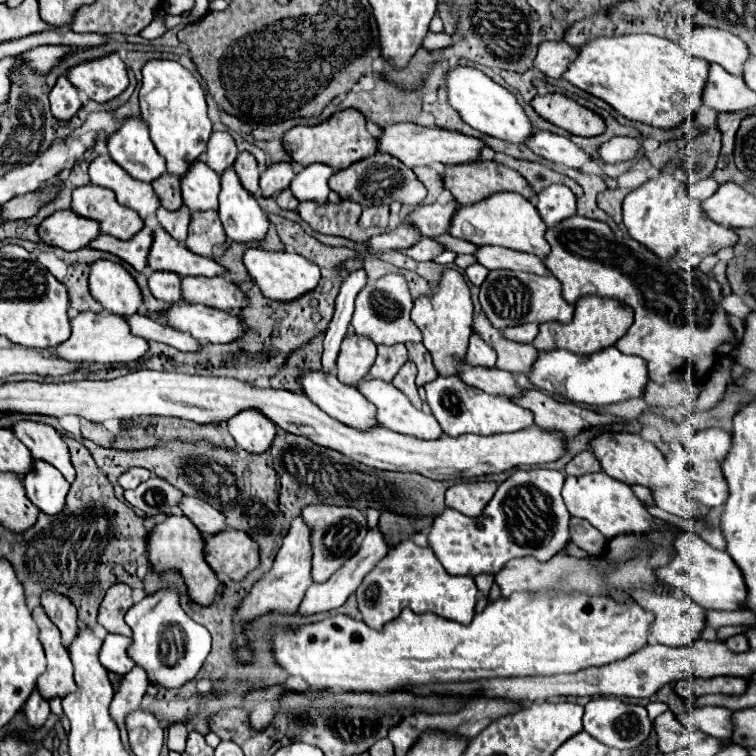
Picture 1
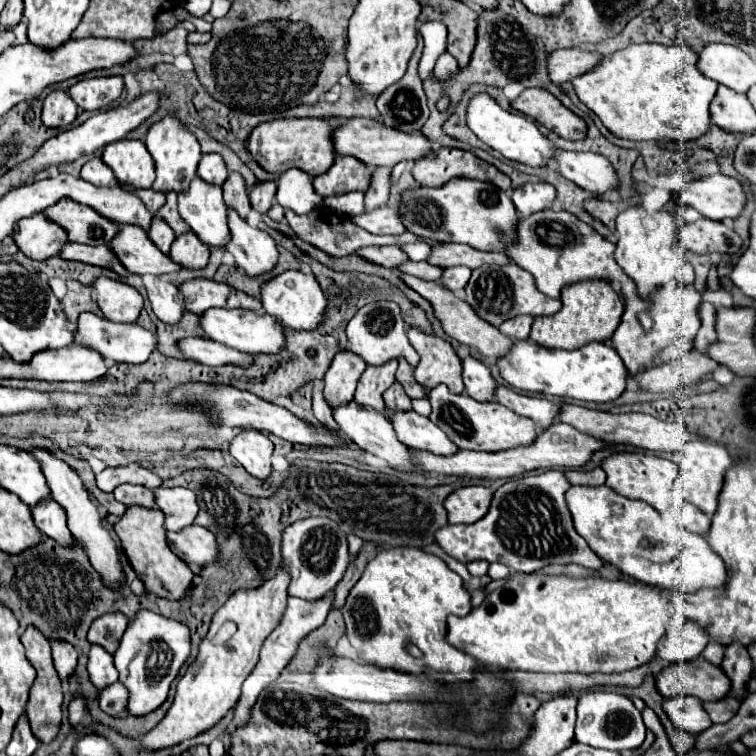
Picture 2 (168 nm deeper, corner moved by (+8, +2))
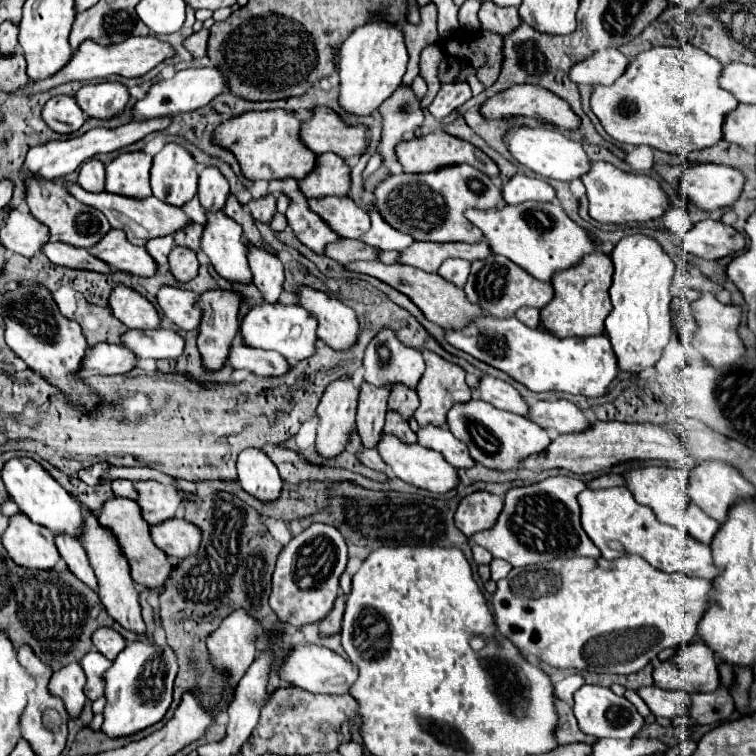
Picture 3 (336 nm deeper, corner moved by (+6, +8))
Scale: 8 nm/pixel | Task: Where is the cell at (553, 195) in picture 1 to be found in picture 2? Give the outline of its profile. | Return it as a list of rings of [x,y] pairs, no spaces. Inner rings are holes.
[[[546,182],[524,184],[512,192],[512,202],[514,202],[518,214],[524,218],[528,214],[534,214],[536,210],[552,208],[554,198],[556,198],[556,188]]]

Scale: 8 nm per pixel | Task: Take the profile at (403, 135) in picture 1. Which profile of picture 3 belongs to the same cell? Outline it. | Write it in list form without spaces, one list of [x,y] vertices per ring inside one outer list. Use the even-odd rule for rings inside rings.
[[[326,106],[314,108],[312,120],[302,124],[300,138],[316,154],[334,152],[342,158],[362,156],[370,144],[364,124],[346,124],[338,112]]]

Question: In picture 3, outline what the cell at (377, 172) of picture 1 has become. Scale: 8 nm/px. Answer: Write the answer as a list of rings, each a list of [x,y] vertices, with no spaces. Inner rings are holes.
[[[320,154],[316,158],[316,168],[298,182],[306,198],[324,196],[346,196],[350,192],[350,166],[340,158],[330,154]]]

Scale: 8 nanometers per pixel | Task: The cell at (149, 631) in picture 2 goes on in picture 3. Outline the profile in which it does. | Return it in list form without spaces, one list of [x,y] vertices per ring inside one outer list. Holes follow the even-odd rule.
[[[132,640],[118,654],[114,664],[104,674],[106,678],[106,698],[104,724],[102,730],[108,736],[128,736],[138,730],[144,730],[166,714],[172,704],[172,686],[178,674],[178,658],[172,646],[162,648],[150,640]]]

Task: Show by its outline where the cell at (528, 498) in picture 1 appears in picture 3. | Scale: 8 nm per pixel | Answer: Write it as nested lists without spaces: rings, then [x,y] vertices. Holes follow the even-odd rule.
[[[548,476],[530,486],[514,486],[504,496],[504,508],[496,524],[486,532],[470,536],[470,544],[486,548],[494,558],[508,560],[512,566],[528,566],[574,556],[600,558],[602,554],[580,526],[580,506],[576,496],[584,488],[584,482],[570,476]]]

